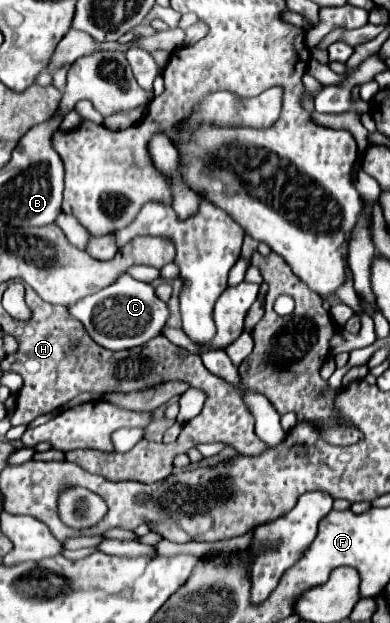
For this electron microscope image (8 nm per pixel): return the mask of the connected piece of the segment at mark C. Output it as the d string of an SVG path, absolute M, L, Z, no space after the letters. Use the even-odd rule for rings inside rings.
M121 274L107 288L91 296L85 296L75 304L69 304L67 310L75 320L79 320L85 326L89 336L107 350L125 350L145 344L153 336L161 334L161 328L169 318L167 304L155 296L153 286L131 278L129 274ZM95 312L97 312L97 324L95 324Z

